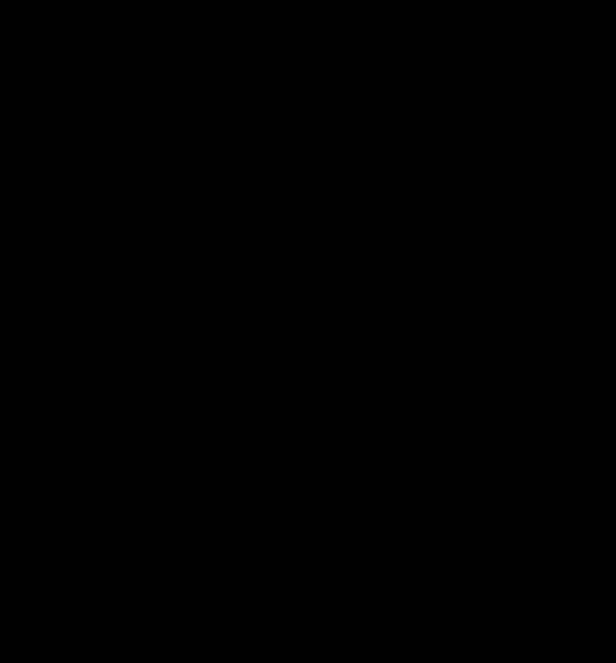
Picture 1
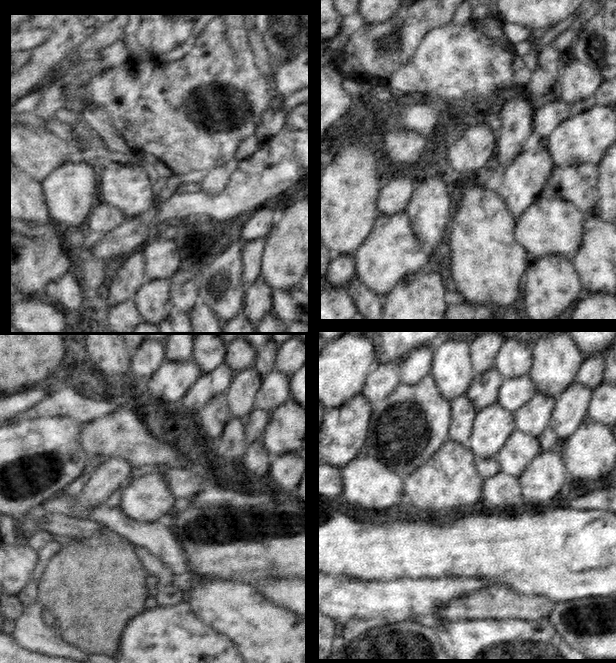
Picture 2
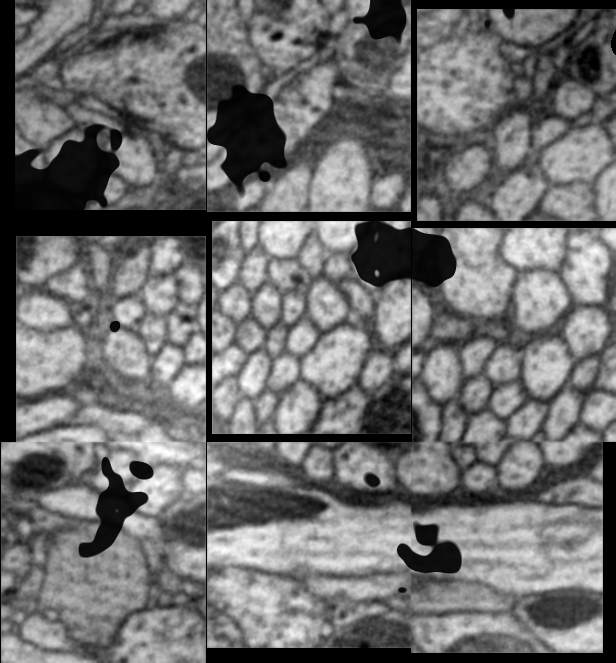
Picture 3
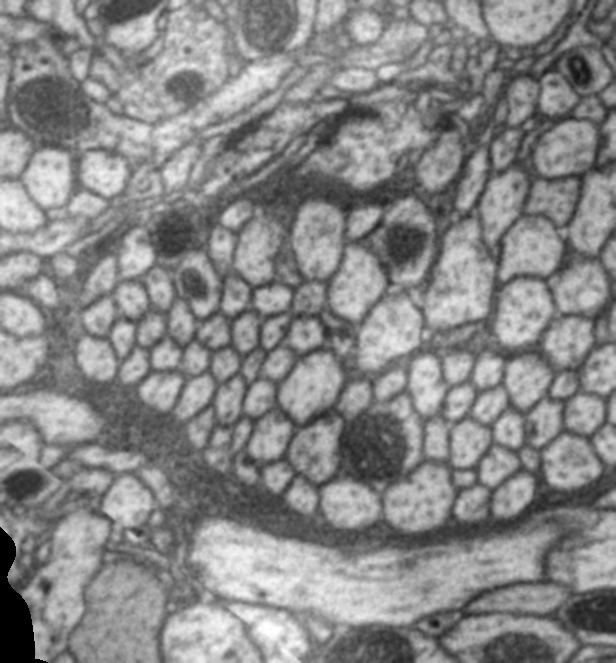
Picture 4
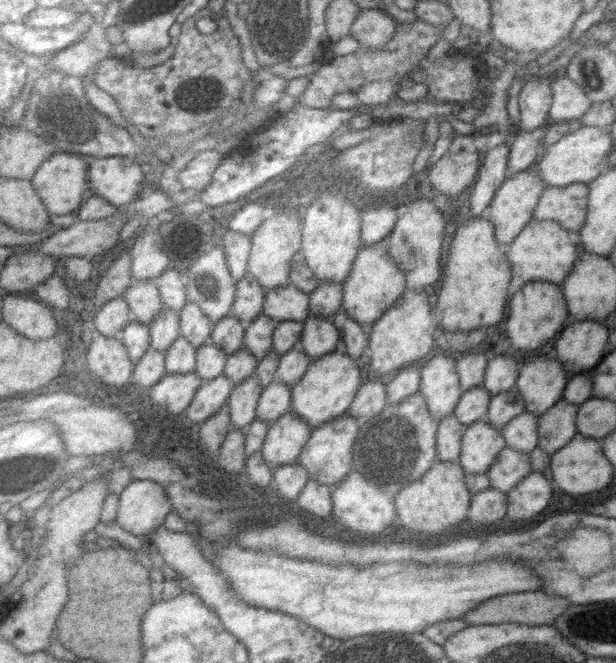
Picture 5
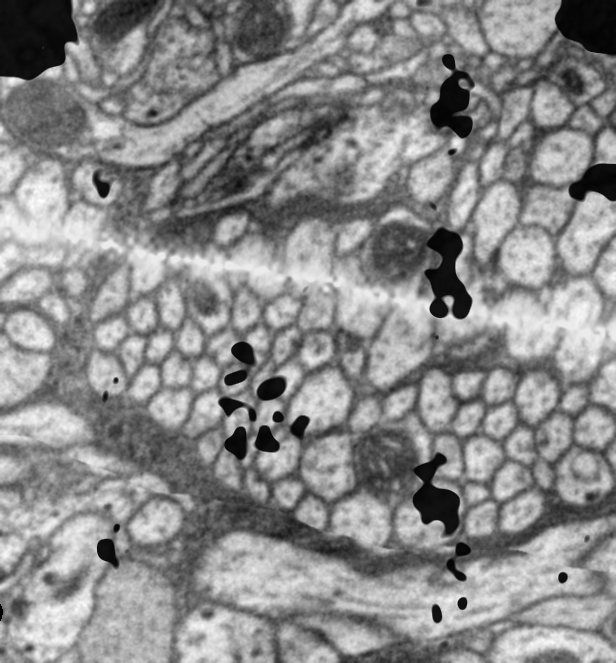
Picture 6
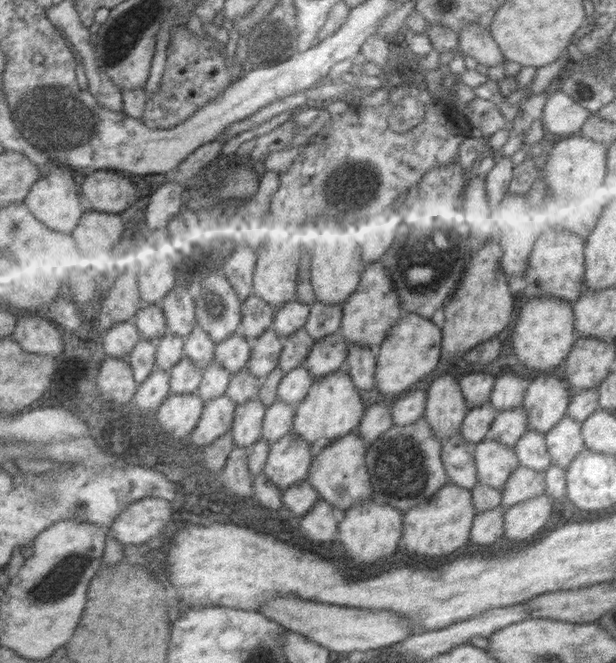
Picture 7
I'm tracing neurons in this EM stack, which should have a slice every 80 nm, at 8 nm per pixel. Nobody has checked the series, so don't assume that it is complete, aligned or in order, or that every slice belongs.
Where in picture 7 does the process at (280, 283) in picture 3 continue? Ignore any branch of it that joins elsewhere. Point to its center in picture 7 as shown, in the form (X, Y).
(289, 318)

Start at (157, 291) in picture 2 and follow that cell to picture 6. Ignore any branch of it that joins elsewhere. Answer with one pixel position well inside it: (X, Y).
(142, 316)

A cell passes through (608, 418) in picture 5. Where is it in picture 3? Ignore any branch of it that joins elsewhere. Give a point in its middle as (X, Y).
(600, 409)

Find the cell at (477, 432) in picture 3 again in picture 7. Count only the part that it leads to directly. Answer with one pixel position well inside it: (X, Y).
(494, 462)

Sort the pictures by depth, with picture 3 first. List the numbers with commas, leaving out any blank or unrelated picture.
3, 2, 5, 4, 6, 7

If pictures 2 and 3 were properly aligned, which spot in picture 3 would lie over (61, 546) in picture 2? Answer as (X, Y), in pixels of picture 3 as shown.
(64, 543)

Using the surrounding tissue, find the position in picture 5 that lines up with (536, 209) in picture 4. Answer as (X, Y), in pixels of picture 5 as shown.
(548, 219)

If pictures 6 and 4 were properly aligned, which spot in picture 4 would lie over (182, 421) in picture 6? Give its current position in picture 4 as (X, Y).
(171, 412)

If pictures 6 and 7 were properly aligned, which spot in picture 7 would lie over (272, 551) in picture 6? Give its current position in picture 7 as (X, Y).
(261, 545)

